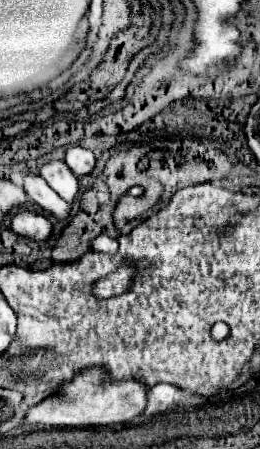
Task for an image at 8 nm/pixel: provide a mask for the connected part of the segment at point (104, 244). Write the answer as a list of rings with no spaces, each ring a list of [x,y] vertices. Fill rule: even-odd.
[[[101,233],[101,235],[97,235],[97,237],[93,239],[91,249],[97,251],[97,253],[117,255],[117,251],[119,251],[119,243],[117,243],[115,237],[111,237],[111,235],[107,235],[107,233]]]

